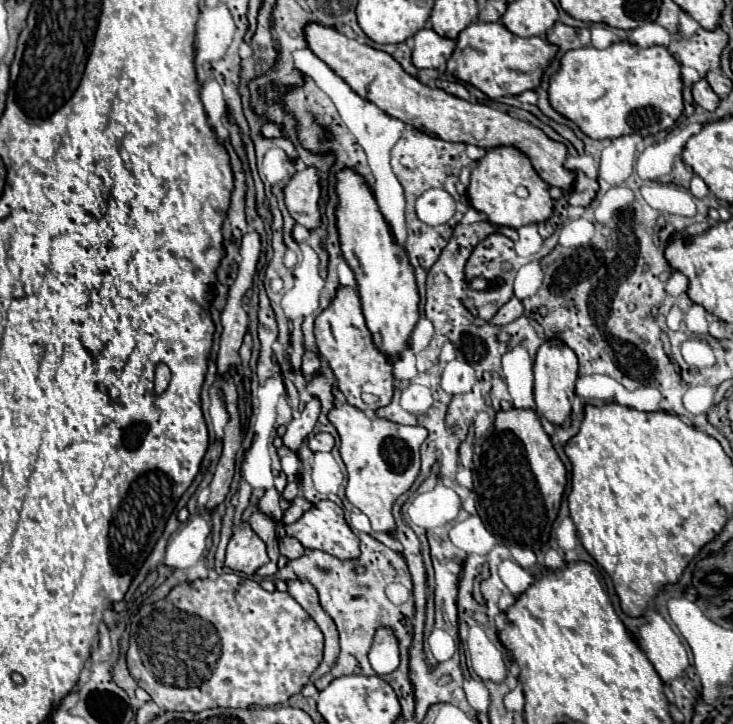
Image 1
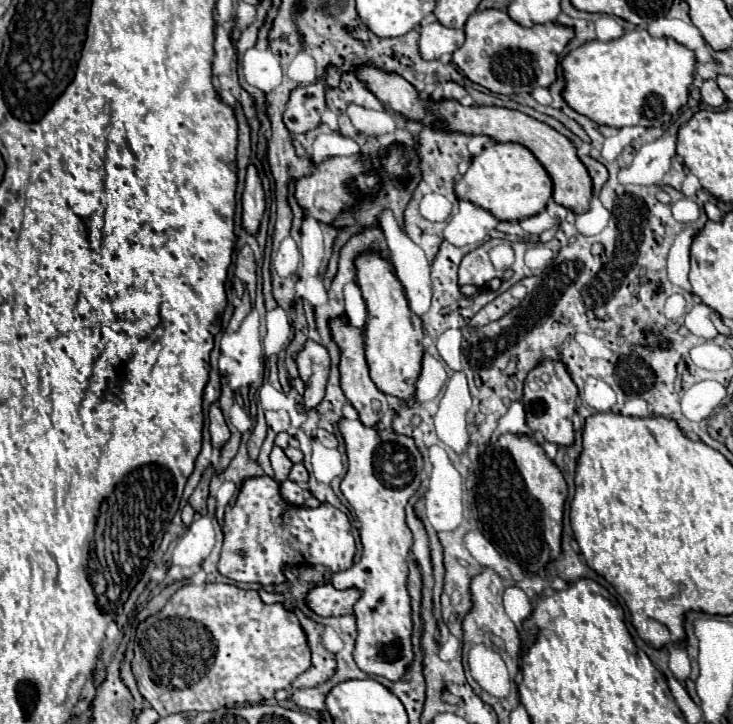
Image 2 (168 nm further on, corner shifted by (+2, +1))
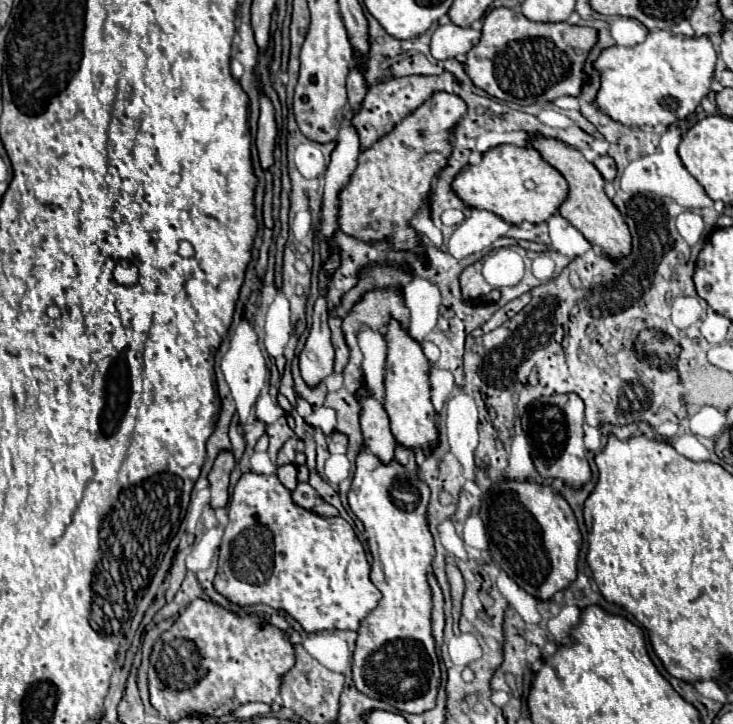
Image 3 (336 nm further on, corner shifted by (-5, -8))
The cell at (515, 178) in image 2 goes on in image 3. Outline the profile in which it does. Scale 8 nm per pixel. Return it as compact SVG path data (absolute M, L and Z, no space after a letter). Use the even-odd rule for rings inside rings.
M501 144L501 146L495 146L495 148L487 150L479 164L467 166L463 172L459 172L455 176L453 190L457 192L457 196L467 206L477 208L477 210L493 212L509 224L521 224L521 222L537 224L537 222L549 220L559 210L561 202L567 198L567 180L561 176L559 170L555 170L549 162L545 162L533 146L519 148L519 146L513 146L513 144Z

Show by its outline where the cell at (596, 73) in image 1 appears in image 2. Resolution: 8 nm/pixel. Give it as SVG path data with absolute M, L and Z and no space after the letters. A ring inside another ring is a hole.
M636 25L634 31L624 33L624 37L616 41L608 41L608 43L588 41L580 45L578 49L572 49L562 61L562 71L564 71L562 97L576 113L586 115L598 125L618 127L618 129L634 127L634 125L662 127L662 125L668 125L672 115L676 115L686 105L688 87L692 85L694 65L696 65L694 51L686 49L674 39L650 37L647 25L644 27Z

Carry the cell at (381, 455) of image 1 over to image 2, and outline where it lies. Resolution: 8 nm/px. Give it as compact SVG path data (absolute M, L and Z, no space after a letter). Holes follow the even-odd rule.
M340 419L340 433L346 443L346 455L348 455L348 471L340 483L340 489L348 503L356 511L356 519L360 521L360 539L362 539L362 559L358 565L352 565L352 569L338 571L332 575L332 585L336 589L360 589L362 597L354 605L354 615L358 621L358 639L354 649L354 661L356 665L366 671L368 675L384 675L390 681L398 681L406 669L406 665L412 661L412 617L410 617L410 595L406 591L406 575L408 565L406 557L412 545L412 533L406 527L404 521L404 507L408 499L418 491L420 487L420 471L422 471L422 453L418 451L416 443L408 435L400 435L394 429L376 429L364 425L360 419Z

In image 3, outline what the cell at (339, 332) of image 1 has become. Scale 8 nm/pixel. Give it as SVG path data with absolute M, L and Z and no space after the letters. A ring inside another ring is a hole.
M365 388L365 394L361 394L361 430L365 448L375 454L383 464L393 460L395 452L395 438L389 428L389 416L385 408L371 396L371 392Z

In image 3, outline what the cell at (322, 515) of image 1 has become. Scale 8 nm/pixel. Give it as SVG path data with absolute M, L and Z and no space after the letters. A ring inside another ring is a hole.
M247 472L239 478L235 490L233 490L233 496L231 496L231 502L227 506L227 512L229 512L229 524L225 528L225 534L223 534L223 540L221 540L221 548L219 548L219 568L217 568L217 576L213 580L213 586L219 594L223 594L231 604L235 606L255 606L255 604L267 604L271 606L273 610L283 610L287 612L293 620L297 620L301 624L301 628L305 632L321 632L321 630L357 630L359 628L359 622L379 604L381 600L381 594L379 590L373 586L373 582L369 580L369 562L365 558L365 550L361 546L361 542L357 540L355 536L355 530L351 528L351 524L347 520L343 520L341 516L337 518L323 518L311 510L305 510L301 506L297 506L293 500L291 500L291 492L279 482L277 474L269 474L269 476L263 476L263 474L255 474L255 472ZM237 504L247 504L247 514L245 518L241 520L241 524L237 522Z

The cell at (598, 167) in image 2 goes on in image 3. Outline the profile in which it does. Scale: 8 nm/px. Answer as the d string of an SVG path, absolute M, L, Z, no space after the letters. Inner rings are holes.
M599 156L595 162L595 168L601 172L601 176L607 180L607 182L613 182L613 178L615 178L615 174L617 174L617 166L615 166L615 162L613 162L613 158L611 156Z

